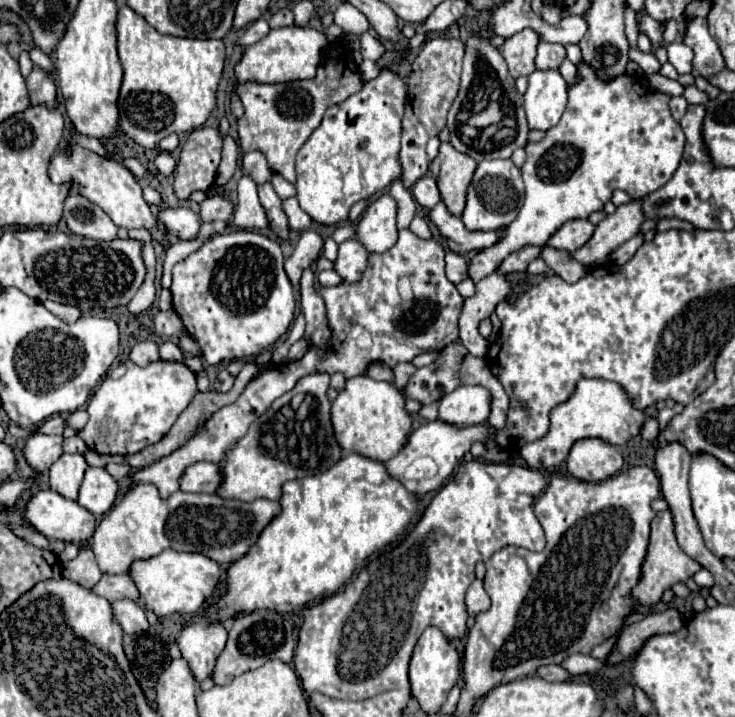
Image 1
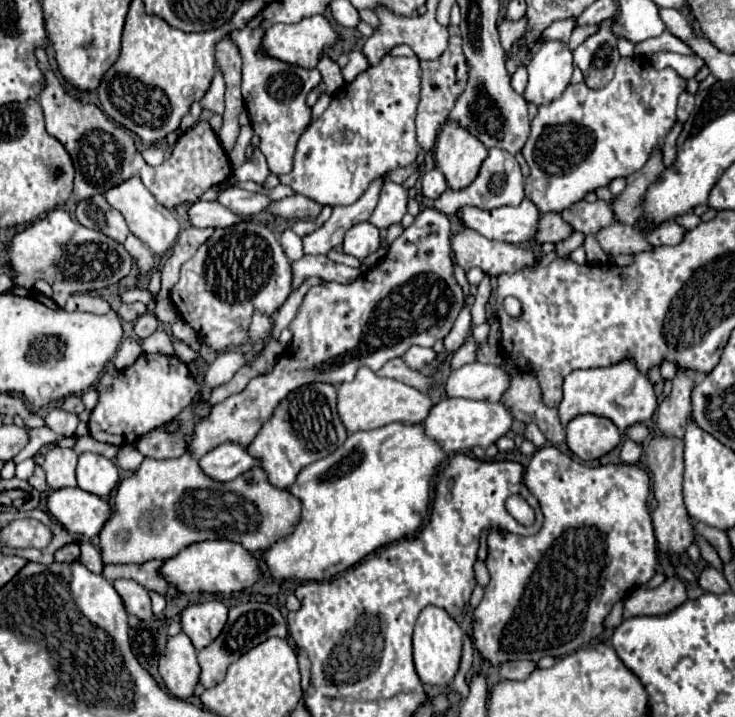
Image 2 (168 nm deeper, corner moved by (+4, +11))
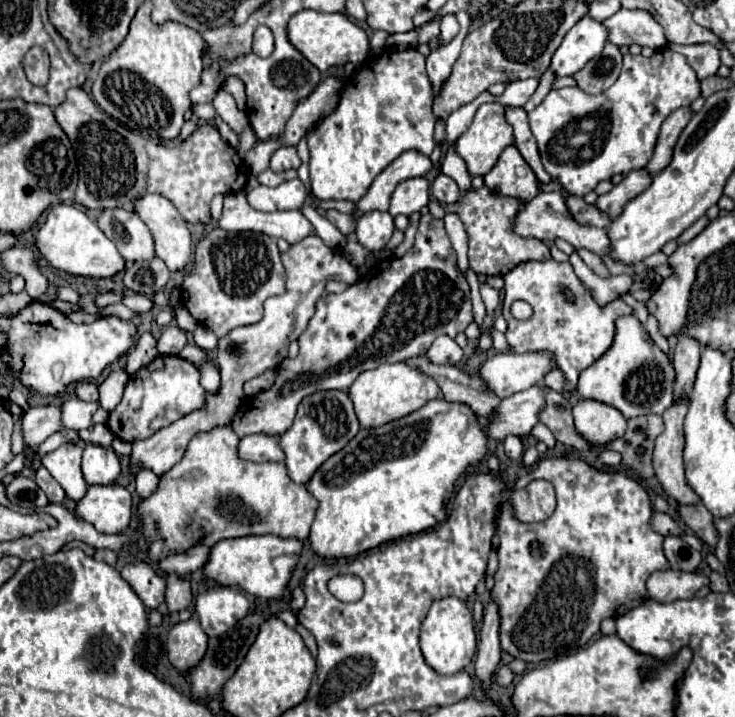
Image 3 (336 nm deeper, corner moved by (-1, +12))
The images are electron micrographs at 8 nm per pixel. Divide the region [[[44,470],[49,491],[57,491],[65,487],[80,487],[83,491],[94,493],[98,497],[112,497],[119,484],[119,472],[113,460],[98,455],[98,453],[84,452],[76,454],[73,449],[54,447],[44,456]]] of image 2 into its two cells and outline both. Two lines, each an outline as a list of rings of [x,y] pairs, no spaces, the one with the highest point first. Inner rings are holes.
[[[54,447],[44,456],[41,469],[44,470],[49,491],[65,487],[77,487],[75,469],[79,454],[73,449]]]
[[[91,452],[79,454],[75,475],[80,489],[103,498],[112,497],[120,480],[113,460]]]

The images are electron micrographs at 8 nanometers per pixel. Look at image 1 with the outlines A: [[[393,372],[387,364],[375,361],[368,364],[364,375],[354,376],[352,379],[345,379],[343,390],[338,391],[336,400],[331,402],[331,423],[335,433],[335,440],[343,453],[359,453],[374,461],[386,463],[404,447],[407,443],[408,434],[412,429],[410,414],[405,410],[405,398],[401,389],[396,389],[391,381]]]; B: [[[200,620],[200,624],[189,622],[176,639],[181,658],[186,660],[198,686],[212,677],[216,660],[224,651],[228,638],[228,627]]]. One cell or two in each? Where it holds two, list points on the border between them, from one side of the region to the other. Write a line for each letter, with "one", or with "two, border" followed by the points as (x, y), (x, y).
A: two, border (364, 375), (367, 374), (374, 379), (390, 381)
B: one

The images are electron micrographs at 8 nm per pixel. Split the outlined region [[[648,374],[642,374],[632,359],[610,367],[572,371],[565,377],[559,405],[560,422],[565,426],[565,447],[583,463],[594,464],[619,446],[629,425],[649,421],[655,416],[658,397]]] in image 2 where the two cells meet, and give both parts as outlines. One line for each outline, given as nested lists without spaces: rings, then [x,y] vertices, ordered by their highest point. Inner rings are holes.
[[[624,359],[610,367],[572,371],[565,377],[562,401],[557,408],[560,422],[566,426],[574,417],[592,413],[612,420],[624,434],[629,425],[647,422],[655,416],[659,398],[654,386],[648,374],[642,374],[632,359]]]
[[[584,413],[565,426],[565,447],[583,463],[594,464],[603,455],[619,446],[623,434],[612,420],[601,415]]]

